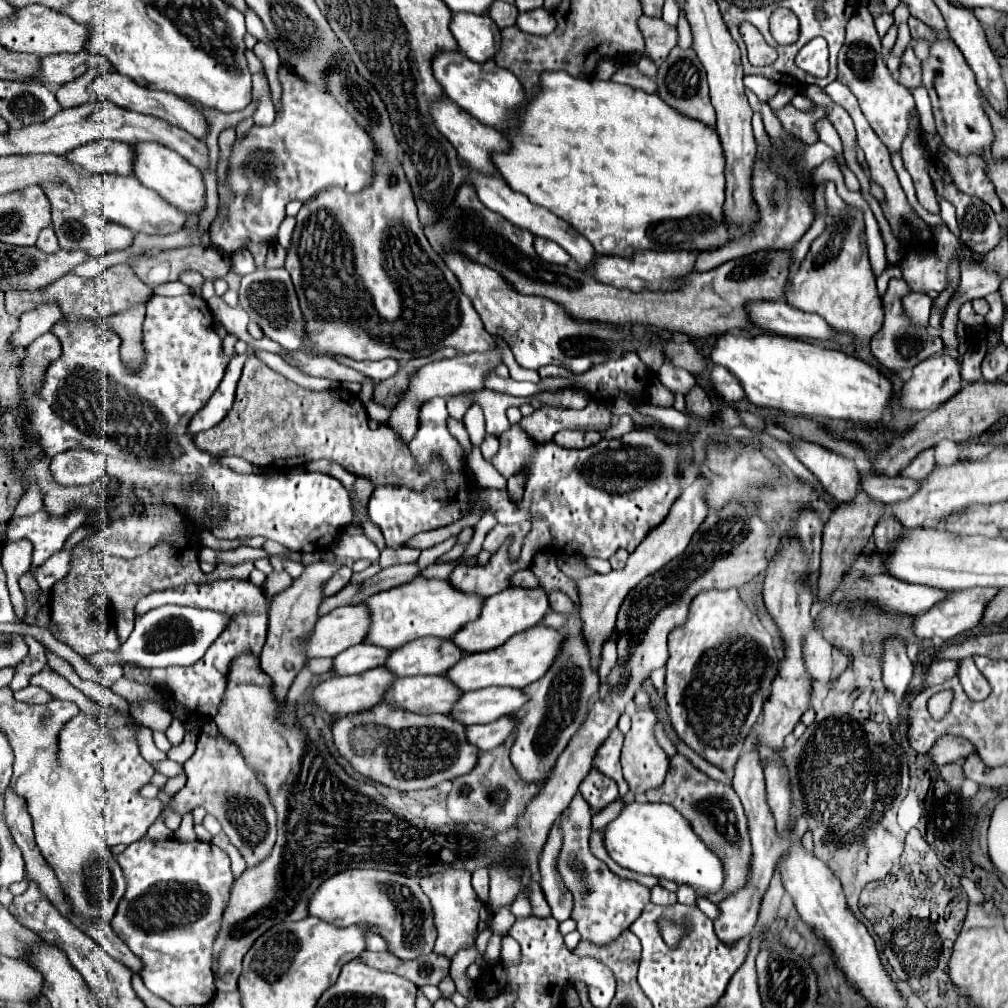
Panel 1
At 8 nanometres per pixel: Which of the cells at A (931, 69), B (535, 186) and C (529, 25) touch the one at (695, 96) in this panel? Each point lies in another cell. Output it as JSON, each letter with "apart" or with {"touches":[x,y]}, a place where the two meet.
{"A":"apart","B":{"touches":[683,113]},"C":"apart"}

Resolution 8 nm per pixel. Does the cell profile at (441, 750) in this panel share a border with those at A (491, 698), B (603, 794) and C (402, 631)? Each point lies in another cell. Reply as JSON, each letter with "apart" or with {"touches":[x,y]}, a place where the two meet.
{"A":{"touches":[457,720]},"B":"apart","C":"apart"}

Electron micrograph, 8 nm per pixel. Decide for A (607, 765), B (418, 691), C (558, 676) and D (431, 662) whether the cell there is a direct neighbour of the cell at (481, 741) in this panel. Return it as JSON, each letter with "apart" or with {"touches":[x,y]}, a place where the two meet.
{"A":"apart","B":"apart","C":{"touches":[517,723]},"D":"apart"}

